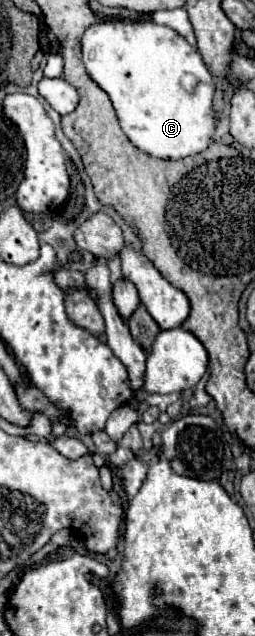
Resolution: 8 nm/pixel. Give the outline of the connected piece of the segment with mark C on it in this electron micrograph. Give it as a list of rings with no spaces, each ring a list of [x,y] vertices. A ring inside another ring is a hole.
[[[144,19],[100,21],[90,25],[82,35],[82,61],[90,79],[108,93],[122,131],[142,153],[148,153],[156,159],[184,159],[206,151],[218,123],[212,107],[216,85],[206,63],[198,55],[198,49],[180,33],[166,25]]]

